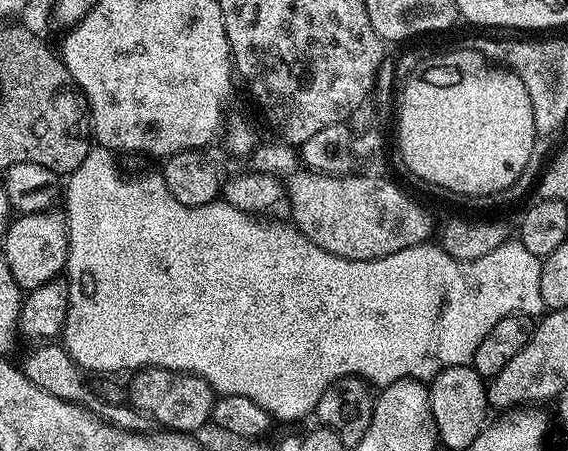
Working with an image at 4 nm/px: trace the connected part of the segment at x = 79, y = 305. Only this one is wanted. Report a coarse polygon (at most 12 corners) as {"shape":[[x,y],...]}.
{"shape":[[90,148],[63,344],[278,422],[546,312],[520,240],[343,259]]}

